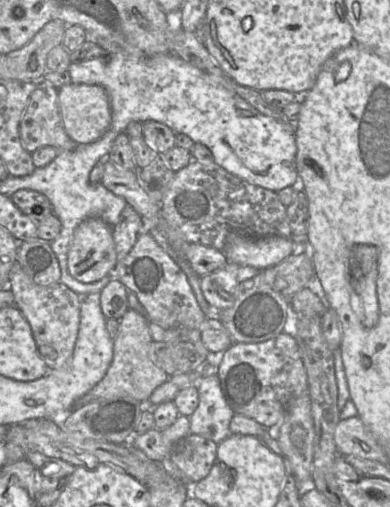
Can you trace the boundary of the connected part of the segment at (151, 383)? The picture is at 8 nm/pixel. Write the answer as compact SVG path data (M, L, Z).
M129 308L120 319L118 336L114 339L113 359L103 377L87 394L82 396L75 406L84 406L102 398L129 396L141 403L147 403L153 391L170 377L158 368L149 357L149 348L153 341L148 318Z

